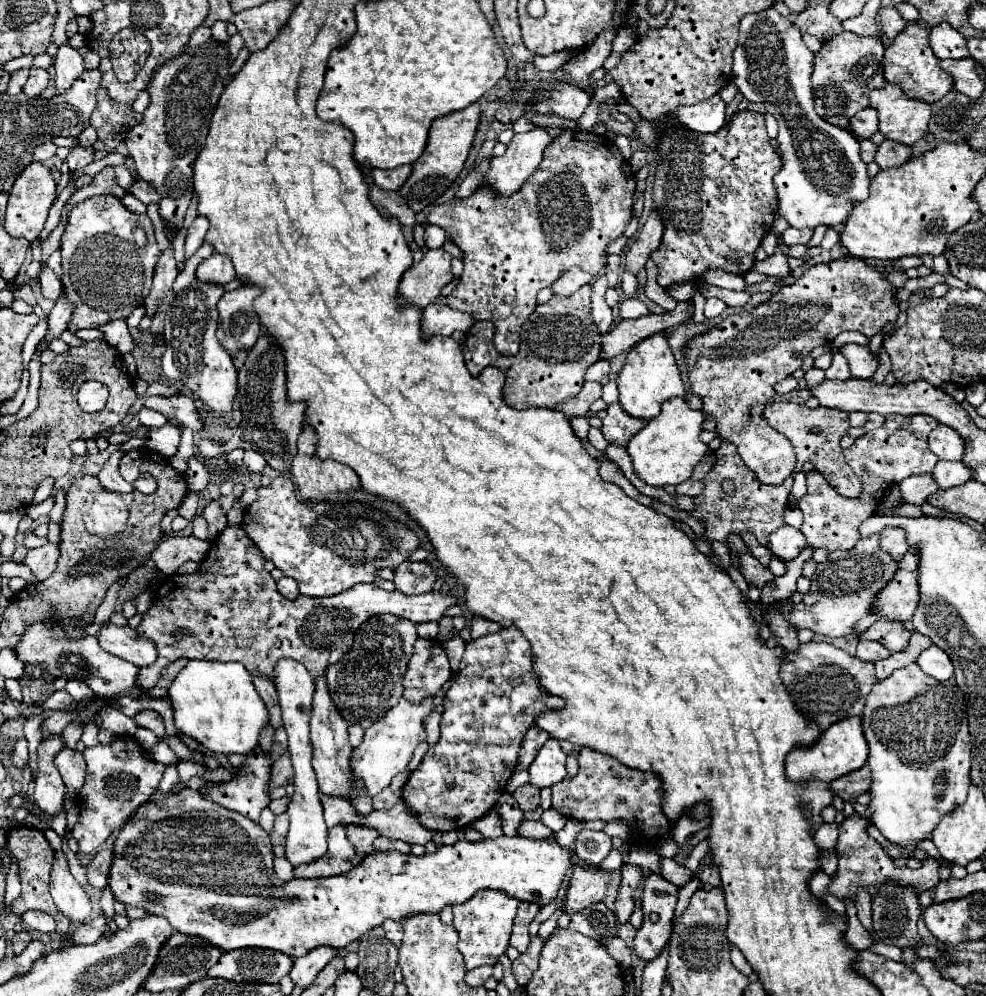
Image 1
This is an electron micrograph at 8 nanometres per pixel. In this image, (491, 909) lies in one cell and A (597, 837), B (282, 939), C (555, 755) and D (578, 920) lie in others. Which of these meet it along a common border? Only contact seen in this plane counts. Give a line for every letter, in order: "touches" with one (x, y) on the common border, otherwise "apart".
A: apart
B: touches (489, 889)
C: apart
D: apart

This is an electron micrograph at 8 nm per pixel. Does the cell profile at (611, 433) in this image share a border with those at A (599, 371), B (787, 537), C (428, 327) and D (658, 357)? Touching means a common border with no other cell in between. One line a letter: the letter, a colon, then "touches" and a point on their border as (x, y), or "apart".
A: apart
B: apart
C: apart
D: touches (630, 415)

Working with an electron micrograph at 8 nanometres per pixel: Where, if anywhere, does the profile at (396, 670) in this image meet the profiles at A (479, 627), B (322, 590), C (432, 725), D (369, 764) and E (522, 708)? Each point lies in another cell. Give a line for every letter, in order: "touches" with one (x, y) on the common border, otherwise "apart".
A: apart
B: apart
C: apart
D: touches (384, 713)
E: apart

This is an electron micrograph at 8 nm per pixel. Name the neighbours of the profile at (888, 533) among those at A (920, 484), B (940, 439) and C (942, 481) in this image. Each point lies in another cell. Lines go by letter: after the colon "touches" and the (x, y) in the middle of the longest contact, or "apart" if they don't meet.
A: apart
B: apart
C: apart

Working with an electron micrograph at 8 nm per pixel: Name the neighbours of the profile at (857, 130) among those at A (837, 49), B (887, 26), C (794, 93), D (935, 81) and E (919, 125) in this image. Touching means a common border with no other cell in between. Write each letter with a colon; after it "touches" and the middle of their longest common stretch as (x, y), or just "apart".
A: touches (854, 114)
B: apart
C: touches (853, 134)
D: apart
E: touches (877, 116)

